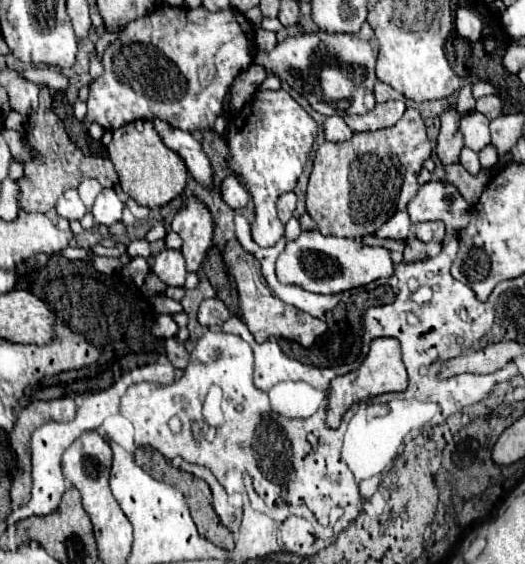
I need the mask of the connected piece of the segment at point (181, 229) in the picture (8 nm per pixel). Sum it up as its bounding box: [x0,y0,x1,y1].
[171,195,213,271]

